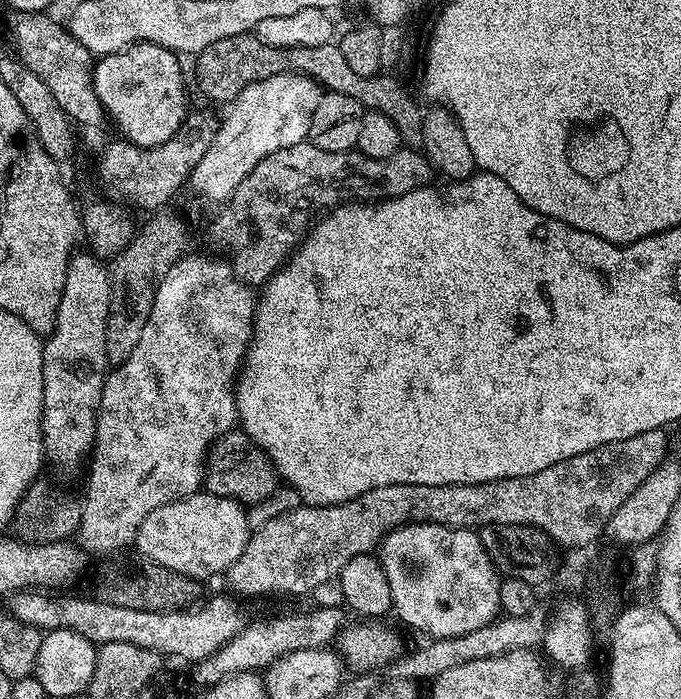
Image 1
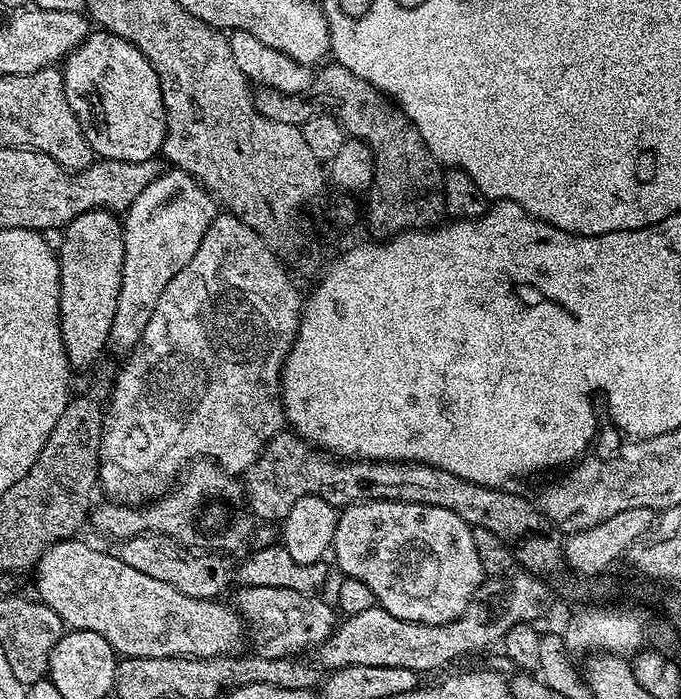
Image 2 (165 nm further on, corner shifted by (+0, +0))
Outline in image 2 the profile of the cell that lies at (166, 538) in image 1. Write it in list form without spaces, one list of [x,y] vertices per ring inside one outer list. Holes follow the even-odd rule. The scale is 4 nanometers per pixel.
[[[145,534],[123,541],[119,545],[118,555],[126,566],[134,566],[134,570],[142,570],[142,574],[150,574],[150,578],[158,578],[182,590],[182,594],[199,600],[219,597],[219,592],[228,584],[227,562],[220,556],[195,556],[192,552],[183,552],[180,547],[170,536]]]

